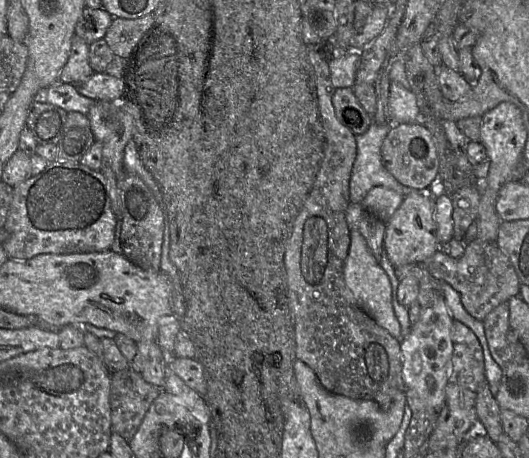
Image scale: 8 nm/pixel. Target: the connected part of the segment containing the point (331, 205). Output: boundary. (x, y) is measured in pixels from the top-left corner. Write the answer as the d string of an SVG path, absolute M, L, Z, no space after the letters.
M308 45L307 53L315 75L325 148L313 187L293 222L284 255L288 301L295 328L296 359L303 361L315 372L320 384L328 392L356 400L372 400L381 408L388 409L393 397L405 390L401 373L401 343L358 305L345 282L345 266L351 243L346 210L351 203L350 178L357 157L356 135L336 116L332 100L335 87L331 80L329 60L321 57L316 46Z

